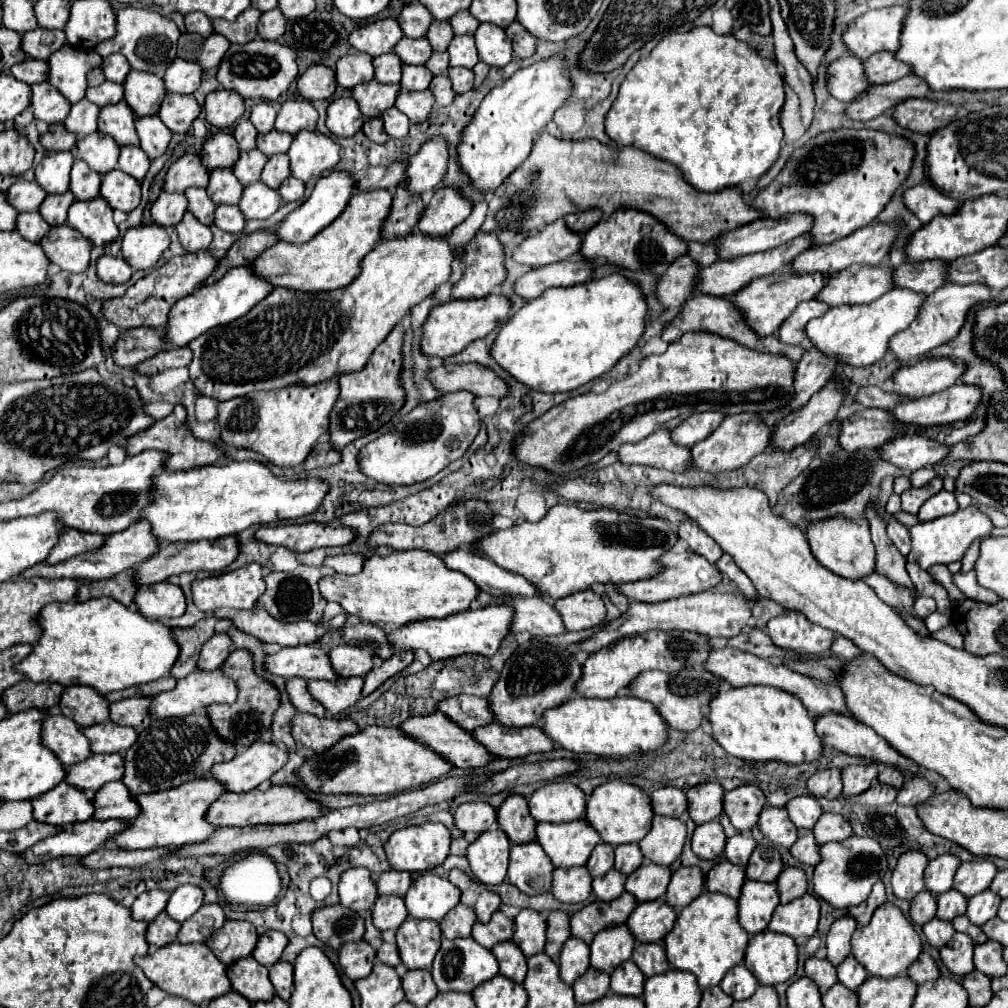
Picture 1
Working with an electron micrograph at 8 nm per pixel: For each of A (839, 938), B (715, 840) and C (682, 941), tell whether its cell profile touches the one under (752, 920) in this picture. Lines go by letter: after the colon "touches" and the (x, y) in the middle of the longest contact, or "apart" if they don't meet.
A: apart
B: apart
C: touches (739, 922)

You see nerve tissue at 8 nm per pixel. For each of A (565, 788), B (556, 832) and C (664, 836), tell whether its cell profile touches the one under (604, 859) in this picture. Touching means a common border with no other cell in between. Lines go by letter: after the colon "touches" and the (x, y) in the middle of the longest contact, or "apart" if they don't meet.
A: apart
B: touches (591, 852)
C: apart

